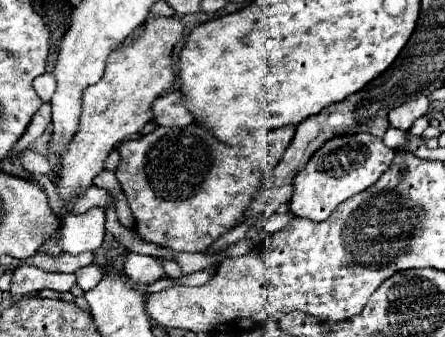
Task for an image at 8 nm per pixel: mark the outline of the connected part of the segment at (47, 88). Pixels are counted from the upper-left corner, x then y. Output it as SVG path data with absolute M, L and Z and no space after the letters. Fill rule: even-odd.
M43 73L33 81L33 87L35 87L37 95L41 97L41 101L49 101L55 91L55 77L51 73Z

